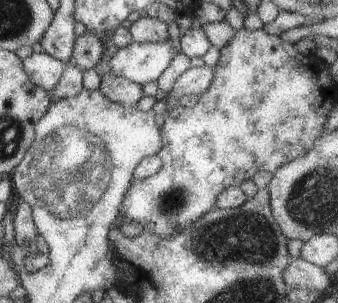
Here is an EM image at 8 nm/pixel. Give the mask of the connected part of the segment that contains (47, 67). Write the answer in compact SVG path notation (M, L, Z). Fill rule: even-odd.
M33 52L22 62L28 78L46 92L51 91L58 84L67 65L44 52Z

